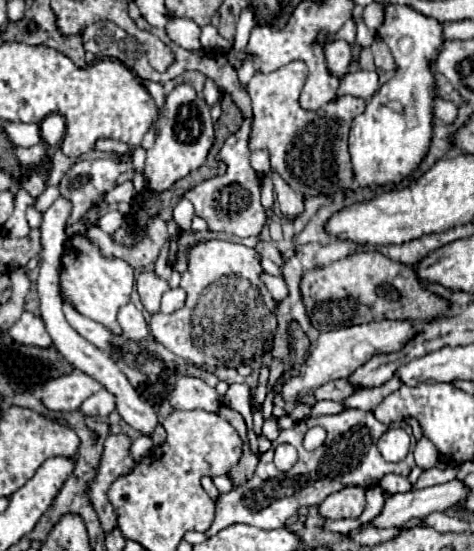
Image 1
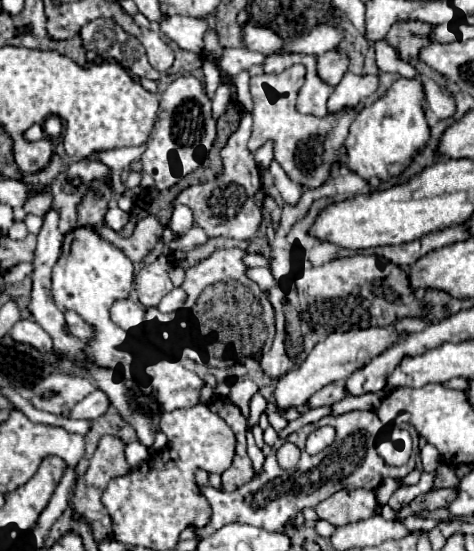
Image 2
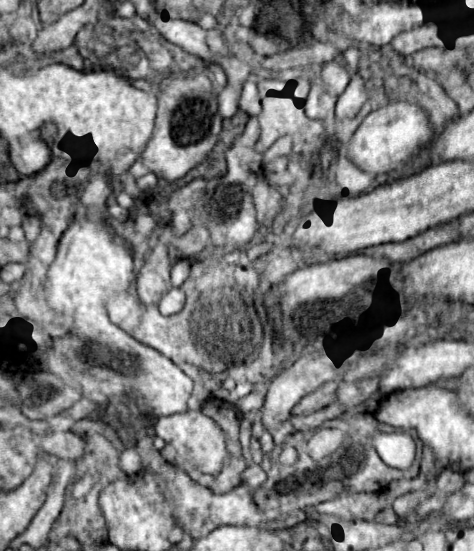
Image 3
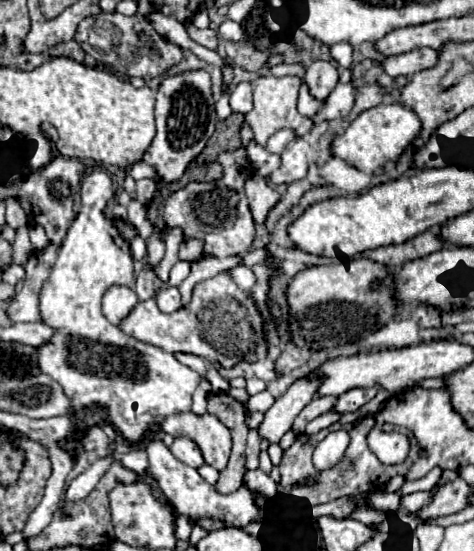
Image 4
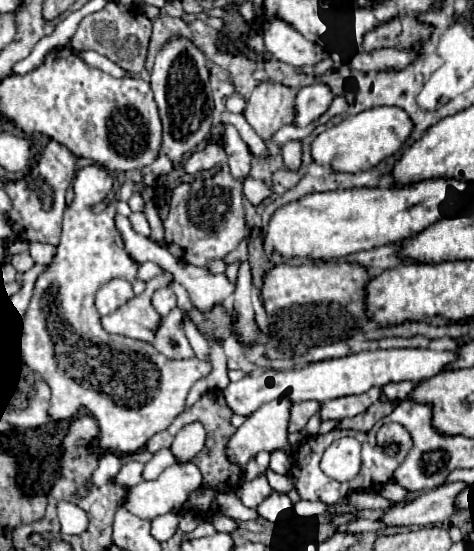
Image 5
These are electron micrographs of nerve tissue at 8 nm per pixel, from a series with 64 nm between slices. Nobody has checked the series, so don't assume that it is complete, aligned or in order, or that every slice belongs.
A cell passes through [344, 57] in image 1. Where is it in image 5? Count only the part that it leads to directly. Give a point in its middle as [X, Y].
[312, 102]

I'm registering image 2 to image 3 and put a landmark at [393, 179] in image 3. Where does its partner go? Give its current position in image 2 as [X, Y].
[387, 181]

